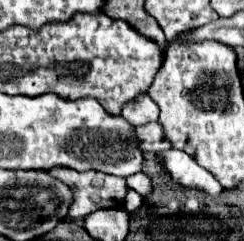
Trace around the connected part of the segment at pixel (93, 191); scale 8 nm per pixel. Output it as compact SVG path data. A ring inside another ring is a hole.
M57 167L49 173L73 189L75 201L69 209L69 217L73 221L85 219L85 215L89 215L91 211L123 207L125 195L129 191L123 177L113 177L99 171L77 173L65 167Z

